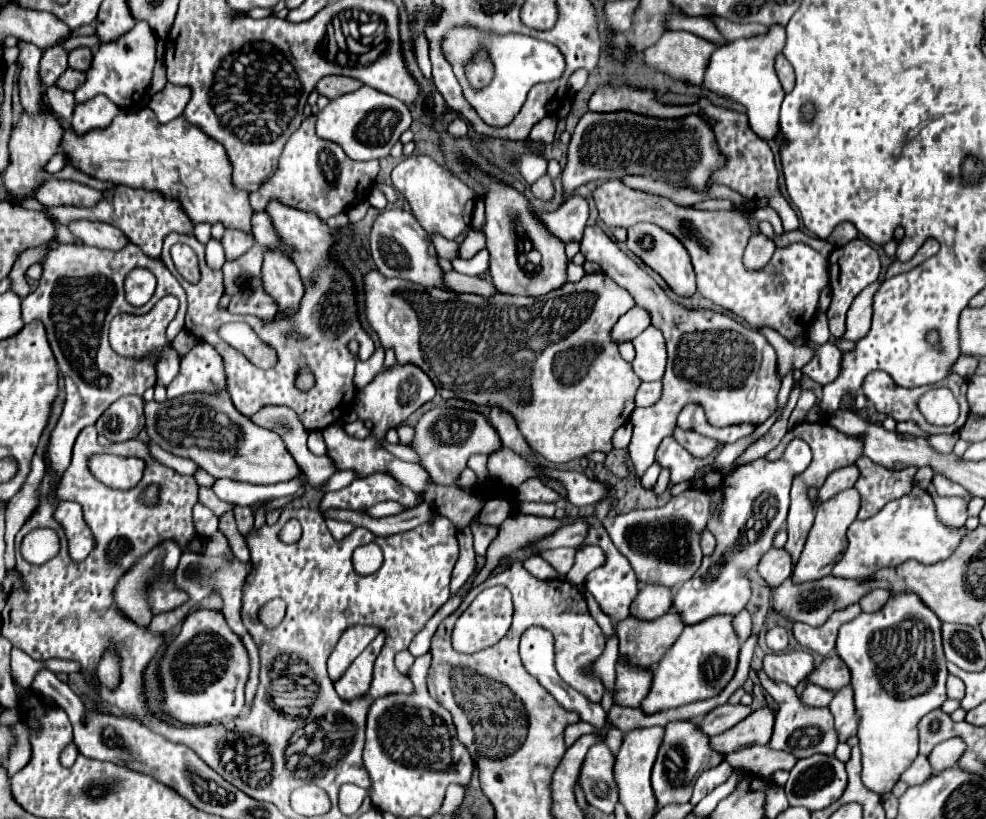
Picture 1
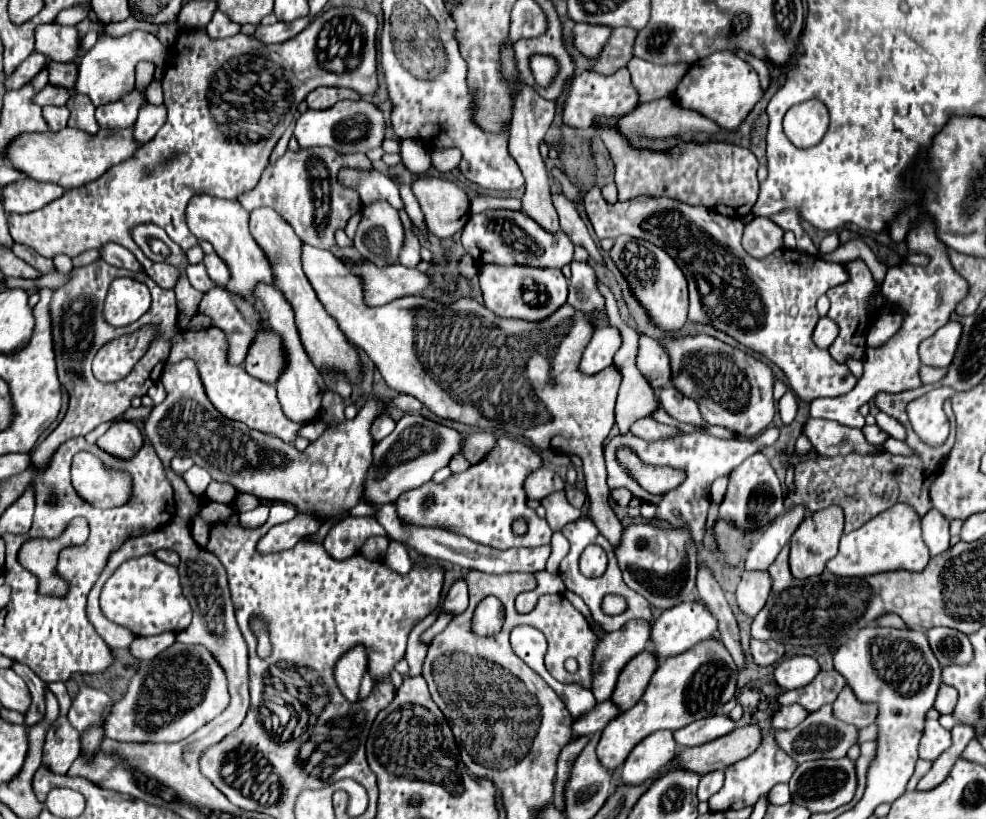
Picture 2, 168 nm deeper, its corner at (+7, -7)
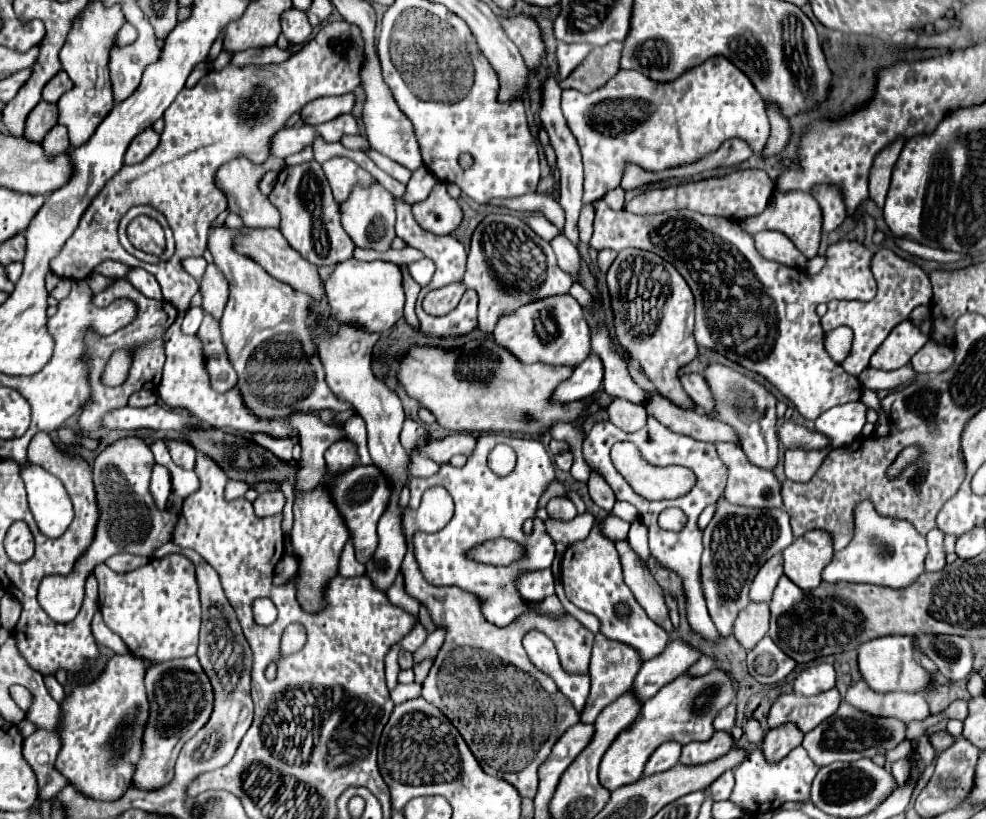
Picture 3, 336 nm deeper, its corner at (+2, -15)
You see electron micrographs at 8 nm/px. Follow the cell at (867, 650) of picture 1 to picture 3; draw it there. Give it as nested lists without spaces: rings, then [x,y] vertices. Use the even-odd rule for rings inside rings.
[[[888,635],[888,637],[878,637],[868,643],[864,643],[858,649],[858,665],[862,679],[880,693],[886,691],[926,691],[930,685],[930,673],[916,661],[914,657],[914,647],[912,647],[912,637],[906,635]]]

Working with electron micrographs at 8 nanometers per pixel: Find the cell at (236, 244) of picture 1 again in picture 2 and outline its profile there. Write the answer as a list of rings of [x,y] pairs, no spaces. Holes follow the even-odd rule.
[[[217,253],[205,255],[203,263],[205,263],[205,267],[207,267],[209,277],[211,277],[217,285],[225,285],[225,283],[229,281],[229,269],[225,267],[223,259],[217,259]]]

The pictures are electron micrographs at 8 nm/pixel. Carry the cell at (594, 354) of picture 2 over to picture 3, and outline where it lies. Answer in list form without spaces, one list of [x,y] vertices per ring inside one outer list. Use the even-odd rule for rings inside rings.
[[[590,355],[582,365],[574,369],[570,379],[562,381],[554,389],[554,401],[572,403],[590,397],[602,385],[602,361],[596,355]]]

